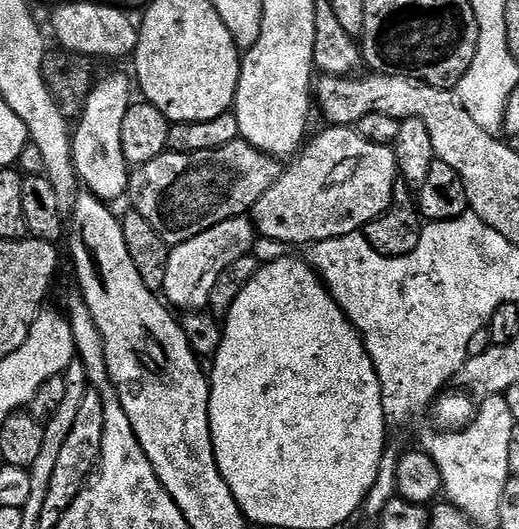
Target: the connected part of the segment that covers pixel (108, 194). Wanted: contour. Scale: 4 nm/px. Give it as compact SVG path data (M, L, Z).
M105 76L92 85L85 107L72 133L73 165L77 179L100 200L114 202L129 191L130 164L123 154L123 117L131 103L129 80L125 76Z

